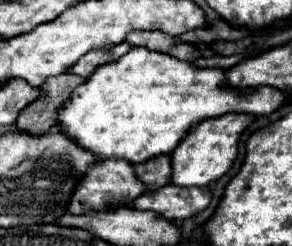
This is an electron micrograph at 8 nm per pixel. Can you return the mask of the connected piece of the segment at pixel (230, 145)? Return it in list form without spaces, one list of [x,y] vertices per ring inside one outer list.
[[[230,113],[218,119],[206,119],[190,127],[182,143],[172,151],[170,165],[172,165],[172,183],[178,187],[206,187],[220,179],[234,163],[238,153],[238,139],[242,131],[252,123],[252,115],[246,113]]]

